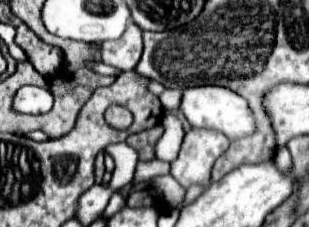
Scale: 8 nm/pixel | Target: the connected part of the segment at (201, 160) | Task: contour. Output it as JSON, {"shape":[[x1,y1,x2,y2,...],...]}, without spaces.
{"shape":[[191,129,185,133,179,157,171,163,171,175,183,189,191,185,207,187,211,183,211,167,229,147,229,139,213,129]]}

